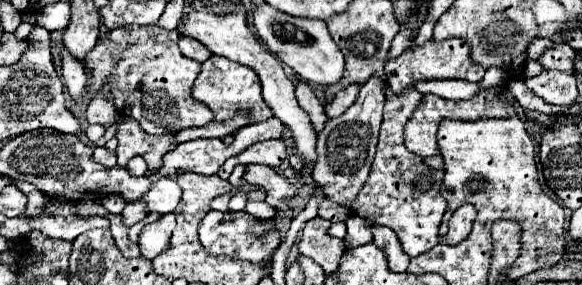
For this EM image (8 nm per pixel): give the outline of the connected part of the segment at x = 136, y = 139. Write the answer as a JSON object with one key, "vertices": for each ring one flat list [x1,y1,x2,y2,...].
{"vertices":[[124,120,118,126,116,138,118,138,118,148,116,148,118,164,126,166,132,156,140,154,148,164,148,172,158,170,164,152,170,152,170,148,176,146,176,140,174,140,172,134,150,136,134,120]]}

